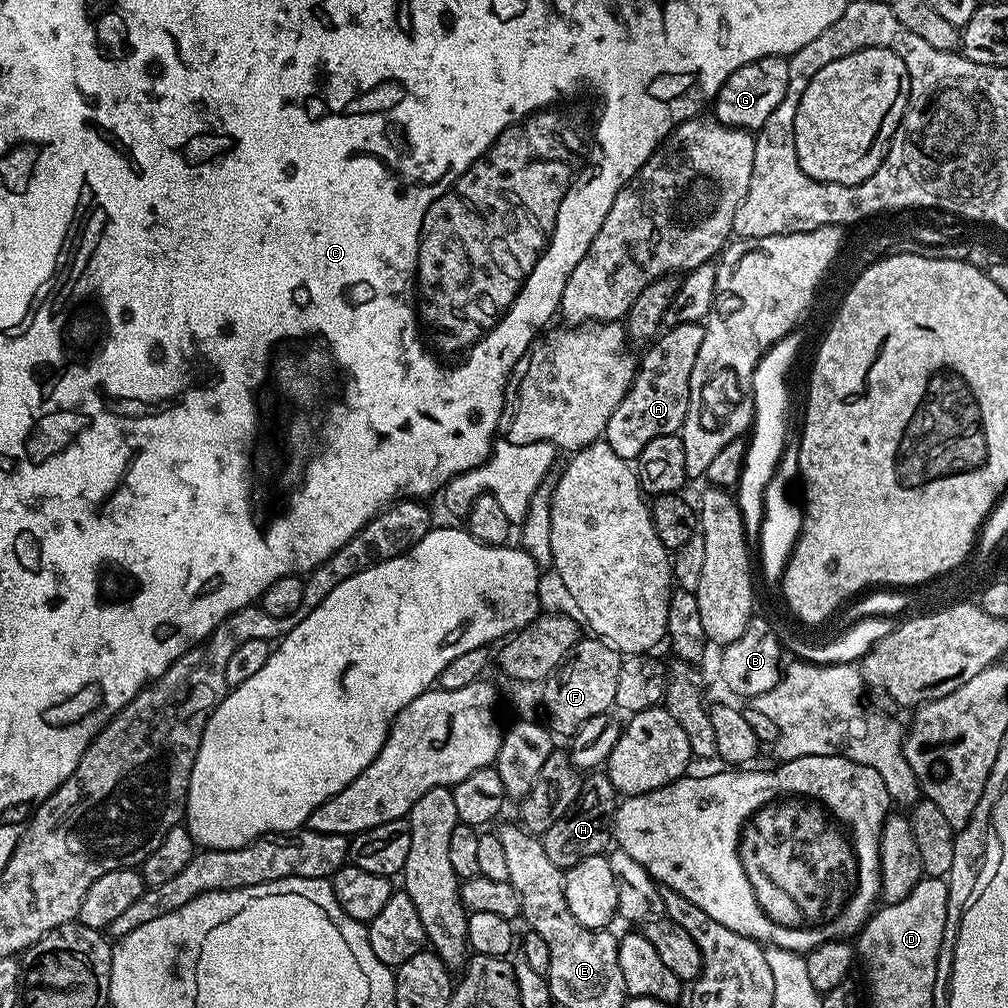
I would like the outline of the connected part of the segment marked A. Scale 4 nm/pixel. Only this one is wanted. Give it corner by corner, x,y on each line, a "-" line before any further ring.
703,323
679,324
657,335
654,342
647,345
648,353
639,357
636,376
632,380
630,390
624,395
622,402
618,402
614,414
610,414
610,422
606,422
603,439
610,446
610,450
618,454
618,458
635,461
642,454
646,442
654,442
654,438
659,436
675,436
679,433
690,402
690,374
694,370
694,358
698,358
698,346
702,346
703,337

